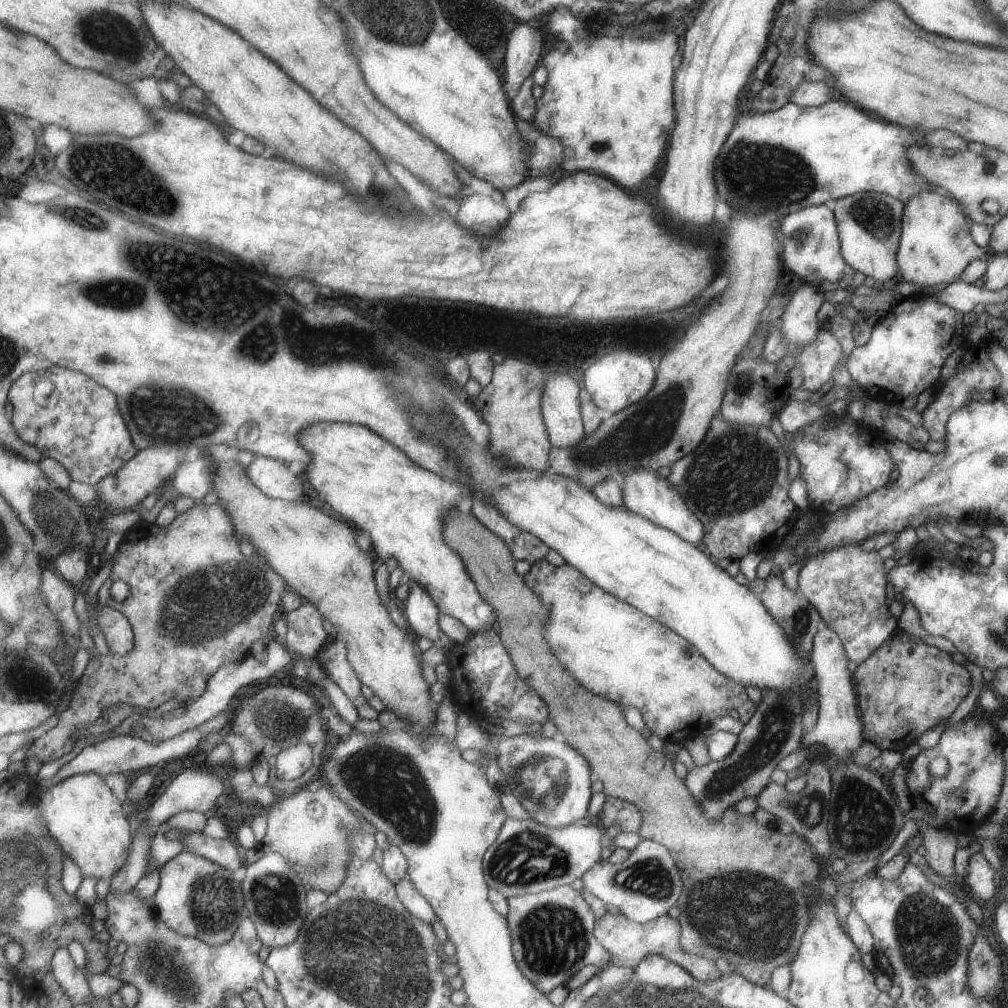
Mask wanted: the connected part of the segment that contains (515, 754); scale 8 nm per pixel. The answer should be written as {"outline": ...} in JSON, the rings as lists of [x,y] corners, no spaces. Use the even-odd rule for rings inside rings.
{"outline":[[[490,735],[496,744],[497,754],[488,755],[500,758],[503,773],[508,784],[532,819],[550,826],[550,828],[566,828],[572,824],[581,823],[588,814],[588,802],[592,798],[592,767],[586,756],[569,744],[564,738],[549,738],[543,736],[522,735],[518,737]]]}

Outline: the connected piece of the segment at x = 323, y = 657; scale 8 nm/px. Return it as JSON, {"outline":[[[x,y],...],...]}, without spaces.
{"outline":[[[335,637],[327,642],[320,656],[317,657],[324,670],[328,670],[330,677],[336,680],[342,689],[352,698],[361,717],[366,719],[380,719],[380,712],[370,704],[370,700],[362,692],[362,680],[358,677],[356,668],[350,663],[348,644],[343,639]]]}

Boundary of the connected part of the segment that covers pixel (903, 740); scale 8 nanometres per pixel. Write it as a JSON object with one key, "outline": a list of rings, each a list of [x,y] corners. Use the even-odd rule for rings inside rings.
{"outline":[[[905,631],[903,633],[896,633],[895,635],[890,636],[890,638],[888,638],[888,640],[886,640],[882,646],[880,646],[877,650],[874,650],[874,652],[870,654],[870,657],[864,663],[861,663],[858,668],[856,668],[855,673],[853,674],[853,679],[855,682],[857,702],[861,722],[864,728],[865,738],[867,741],[878,746],[878,748],[880,748],[882,751],[898,751],[901,753],[903,753],[904,750],[910,745],[916,744],[924,732],[929,729],[933,729],[942,721],[948,720],[960,702],[964,700],[972,688],[971,676],[968,670],[966,670],[965,666],[956,664],[956,662],[952,660],[952,655],[948,654],[948,652],[944,652],[944,650],[940,650],[940,648],[930,646],[929,644],[922,642],[922,640],[919,640]]]}

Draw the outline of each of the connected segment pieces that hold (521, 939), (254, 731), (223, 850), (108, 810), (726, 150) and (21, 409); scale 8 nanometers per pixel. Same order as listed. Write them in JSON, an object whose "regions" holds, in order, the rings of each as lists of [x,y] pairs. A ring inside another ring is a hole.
{"regions":[[[[565,885],[539,894],[526,894],[526,896],[514,896],[509,899],[511,906],[509,920],[514,940],[514,951],[521,970],[538,986],[545,994],[555,992],[556,988],[569,985],[574,976],[586,968],[586,966],[598,966],[598,969],[609,968],[610,954],[597,940],[597,919],[590,905],[586,902],[586,896],[580,889],[572,885]]],[[[282,684],[264,688],[262,692],[258,692],[258,694],[244,702],[242,712],[236,716],[236,721],[232,726],[232,731],[236,732],[236,734],[250,736],[254,748],[258,748],[256,763],[268,760],[270,765],[272,764],[270,784],[277,791],[300,793],[308,787],[316,778],[316,774],[320,772],[320,766],[322,766],[322,760],[324,760],[322,754],[328,748],[328,730],[330,728],[328,728],[328,722],[322,716],[322,704],[314,698],[313,693],[302,689],[292,685],[282,686]],[[300,742],[306,742],[315,749],[315,766],[309,772],[306,772],[302,778],[290,781],[290,784],[276,784],[276,780],[280,780],[278,777],[280,754],[284,750],[300,744]]],[[[188,831],[188,842],[184,840],[186,848],[206,856],[209,860],[220,864],[223,868],[236,871],[246,866],[243,852],[238,848],[235,836],[226,839],[210,838],[202,836],[200,832]]],[[[96,772],[76,774],[62,780],[45,792],[40,802],[40,810],[48,822],[51,834],[81,869],[83,877],[96,876],[100,881],[111,881],[126,867],[133,852],[136,828],[129,817],[128,809],[126,802],[122,802],[108,786],[108,782],[104,781],[104,776]]],[[[831,100],[818,107],[798,106],[788,101],[785,106],[773,112],[750,112],[738,116],[734,129],[716,158],[714,180],[718,194],[722,192],[722,202],[730,204],[734,210],[742,210],[746,214],[752,212],[756,216],[774,220],[778,225],[786,216],[798,210],[863,191],[885,193],[904,205],[910,202],[912,196],[930,190],[952,198],[950,192],[928,184],[922,174],[914,172],[908,160],[908,148],[912,144],[925,145],[925,133],[906,130],[894,122],[890,124],[888,120],[860,109],[850,100]]],[[[54,366],[47,371],[27,373],[17,381],[10,401],[15,407],[14,425],[22,438],[28,444],[38,446],[44,454],[44,459],[54,458],[64,464],[70,470],[74,481],[90,485],[101,484],[106,478],[116,476],[140,452],[126,422],[125,413],[122,412],[118,394],[86,372]]]]}

